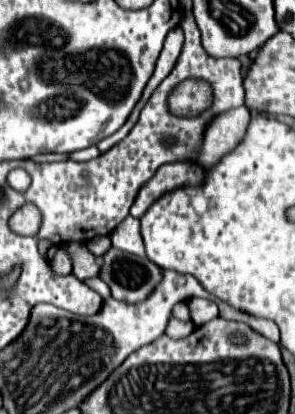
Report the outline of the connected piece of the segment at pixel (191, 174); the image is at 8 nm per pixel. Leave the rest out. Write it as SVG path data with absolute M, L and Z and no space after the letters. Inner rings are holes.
M175 161L169 165L161 165L157 173L139 189L137 199L131 207L131 215L143 215L153 201L157 201L163 193L173 191L183 185L201 183L205 175L203 167L197 167L197 163L191 161Z

